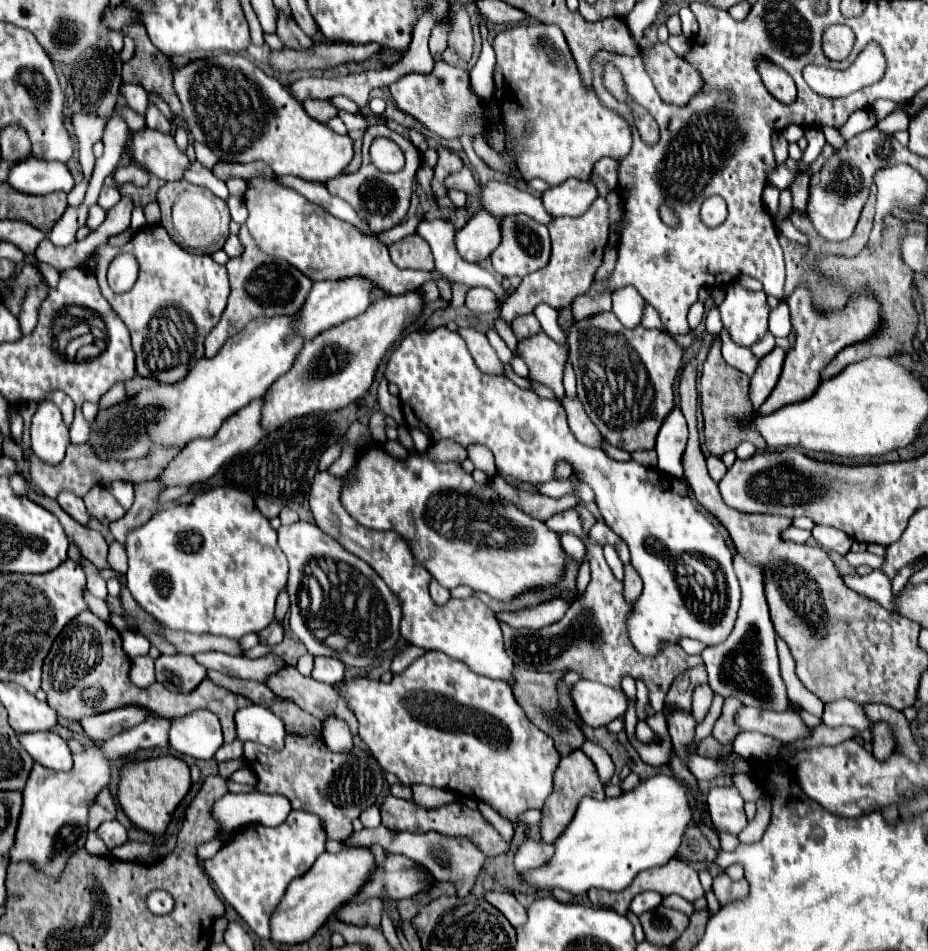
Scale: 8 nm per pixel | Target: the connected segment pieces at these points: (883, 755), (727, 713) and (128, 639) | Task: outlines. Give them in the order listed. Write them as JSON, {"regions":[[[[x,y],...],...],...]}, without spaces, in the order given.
{"regions":[[[[878,721],[878,723],[872,723],[870,731],[872,731],[874,755],[876,755],[876,757],[880,757],[880,759],[888,759],[888,757],[890,757],[890,751],[896,747],[894,729],[892,729],[888,723]]],[[[726,699],[724,707],[722,707],[722,715],[718,717],[712,735],[720,741],[720,743],[732,743],[734,737],[740,733],[740,729],[734,725],[734,713],[740,707],[740,701],[736,699]]],[[[126,629],[122,633],[122,645],[124,645],[124,651],[128,653],[128,657],[130,655],[148,655],[148,649],[150,649],[150,641],[144,635],[130,631],[130,629]]]]}

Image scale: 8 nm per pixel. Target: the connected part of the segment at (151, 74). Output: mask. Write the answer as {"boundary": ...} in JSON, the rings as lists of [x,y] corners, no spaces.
{"boundary":[[[138,23],[124,27],[124,35],[130,35],[136,43],[134,57],[124,65],[122,79],[142,83],[146,91],[156,91],[172,107],[176,117],[182,117],[180,101],[172,89],[170,61],[150,43],[146,29]]]}

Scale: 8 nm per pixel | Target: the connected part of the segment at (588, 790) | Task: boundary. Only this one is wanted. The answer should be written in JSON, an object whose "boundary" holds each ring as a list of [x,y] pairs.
{"boundary":[[[572,751],[570,755],[562,757],[556,771],[554,771],[554,791],[550,799],[542,807],[542,821],[540,821],[540,831],[542,831],[542,841],[554,843],[554,839],[564,831],[564,827],[572,821],[572,815],[580,803],[582,797],[594,797],[594,799],[604,799],[604,785],[598,779],[594,763],[580,751]]]}

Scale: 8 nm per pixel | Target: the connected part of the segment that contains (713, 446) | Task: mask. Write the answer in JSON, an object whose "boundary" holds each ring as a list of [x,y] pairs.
{"boundary":[[[714,341],[700,377],[700,409],[704,415],[704,439],[712,455],[722,457],[724,451],[736,449],[740,441],[752,441],[756,447],[764,447],[764,439],[760,439],[760,435],[756,435],[756,431],[748,427],[748,419],[752,419],[754,415],[748,391],[750,391],[750,377],[730,367],[720,355],[720,341]]]}

